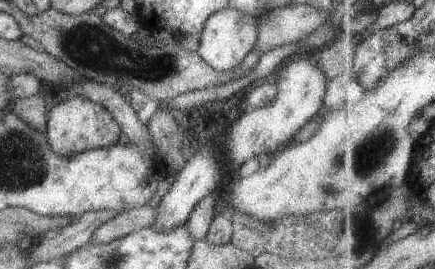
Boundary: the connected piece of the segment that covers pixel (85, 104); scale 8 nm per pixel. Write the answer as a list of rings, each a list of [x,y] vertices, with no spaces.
[[[61,96],[58,103],[46,113],[45,140],[49,148],[59,156],[71,156],[84,150],[103,149],[117,144],[119,126],[103,106],[89,102],[81,96]]]

